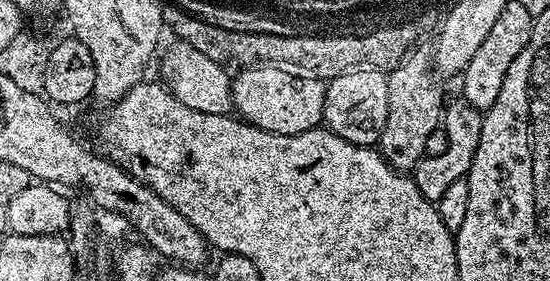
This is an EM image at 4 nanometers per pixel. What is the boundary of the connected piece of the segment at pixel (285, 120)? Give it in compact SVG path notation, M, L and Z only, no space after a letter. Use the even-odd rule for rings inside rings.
M247 67L232 76L232 106L246 123L280 135L320 128L323 123L325 83L283 67Z

